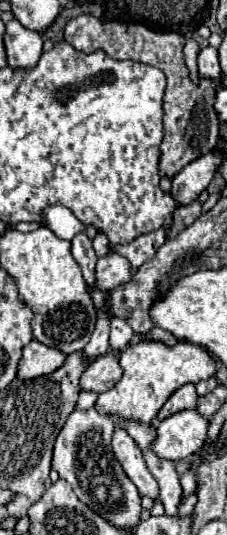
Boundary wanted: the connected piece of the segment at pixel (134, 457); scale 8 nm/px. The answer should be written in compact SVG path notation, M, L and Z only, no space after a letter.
M116 427L114 435L112 435L112 451L114 451L116 459L120 461L124 473L138 487L140 495L148 495L148 497L152 497L156 501L158 499L158 483L152 477L152 473L148 471L140 447L126 433L126 429Z

